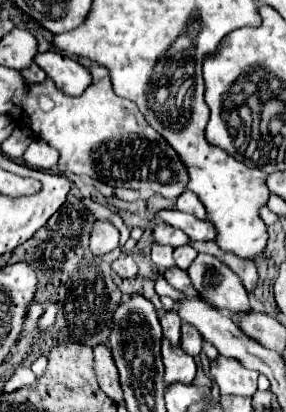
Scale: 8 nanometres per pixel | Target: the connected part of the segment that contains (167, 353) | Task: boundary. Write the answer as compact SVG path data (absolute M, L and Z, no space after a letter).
M162 338L162 358L166 366L166 374L164 374L166 384L174 384L174 382L192 384L196 376L196 362L190 354L186 354L180 346L172 346L170 340Z

